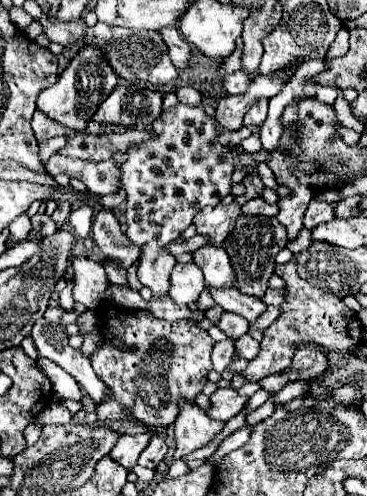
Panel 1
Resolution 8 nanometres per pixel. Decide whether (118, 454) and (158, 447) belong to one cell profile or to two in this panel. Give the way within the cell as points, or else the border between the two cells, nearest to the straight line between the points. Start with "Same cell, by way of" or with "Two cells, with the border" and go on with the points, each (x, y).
Two cells, with the border (137, 464), (138, 459), (140, 458), (140, 453), (142, 453), (142, 451), (144, 451), (144, 449), (148, 447), (150, 441), (152, 440), (153, 434)

